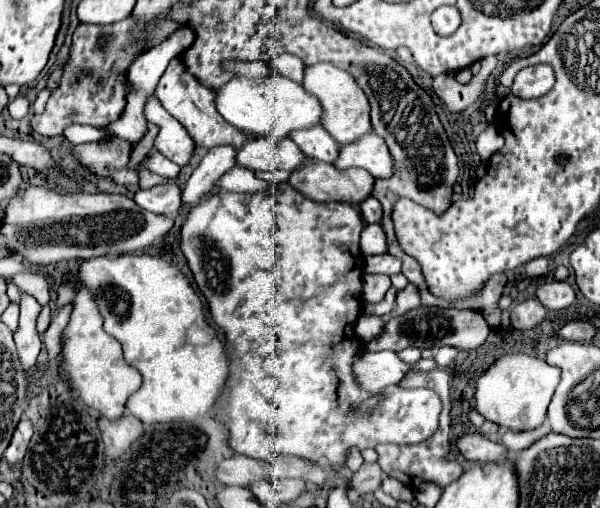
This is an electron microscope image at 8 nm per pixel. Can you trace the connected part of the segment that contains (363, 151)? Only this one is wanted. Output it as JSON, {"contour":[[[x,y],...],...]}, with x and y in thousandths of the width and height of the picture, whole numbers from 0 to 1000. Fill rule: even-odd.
{"contour":[[[622,262],[608,266],[608,274],[588,285],[568,289],[568,305],[555,325],[562,333],[612,333],[625,352],[645,352],[655,344],[655,309],[645,293],[645,281],[638,270]]]}

